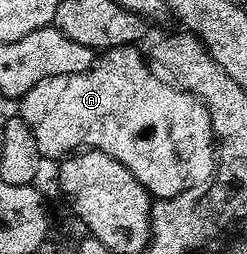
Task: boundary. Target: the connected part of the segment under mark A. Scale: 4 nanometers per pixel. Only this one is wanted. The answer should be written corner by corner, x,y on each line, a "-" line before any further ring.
125,44
120,48
108,48
96,59
89,70
78,72
77,74
61,74
60,76
37,82
37,86
33,86
33,90
29,90
18,101
19,108
17,108
17,114
27,123
29,130
33,130
33,138
37,138
37,150
44,161
62,161
64,158
72,155
73,150
104,152
113,158
117,158
117,162
121,162
126,166
133,174
133,178
137,178
137,182
141,182
143,189
151,193
152,197
158,199
173,198
174,195
180,194
187,187
191,187
195,183
201,182
203,178
209,177
215,168
217,152
213,147
210,110
193,93
176,87
175,84
164,79
162,75
159,75
160,77
154,76
151,70
153,71
152,65
148,63
144,53
138,47

